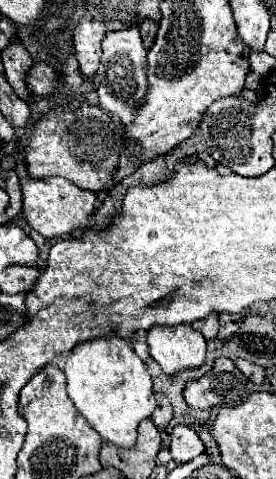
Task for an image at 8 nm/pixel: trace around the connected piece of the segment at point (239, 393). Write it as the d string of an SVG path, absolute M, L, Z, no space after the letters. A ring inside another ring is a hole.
M228 358L214 360L208 374L198 380L188 380L184 400L192 408L214 408L224 404L240 404L246 394L248 380Z

